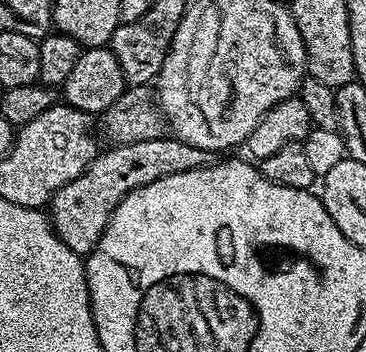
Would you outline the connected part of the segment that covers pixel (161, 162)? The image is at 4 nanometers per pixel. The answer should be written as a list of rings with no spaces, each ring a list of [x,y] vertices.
[[[175,138],[117,144],[107,150],[109,152],[97,154],[88,169],[74,178],[74,182],[66,182],[66,186],[55,192],[50,201],[50,219],[56,236],[81,258],[88,257],[98,246],[118,202],[122,202],[126,194],[158,178],[203,168],[210,160],[209,153]]]

